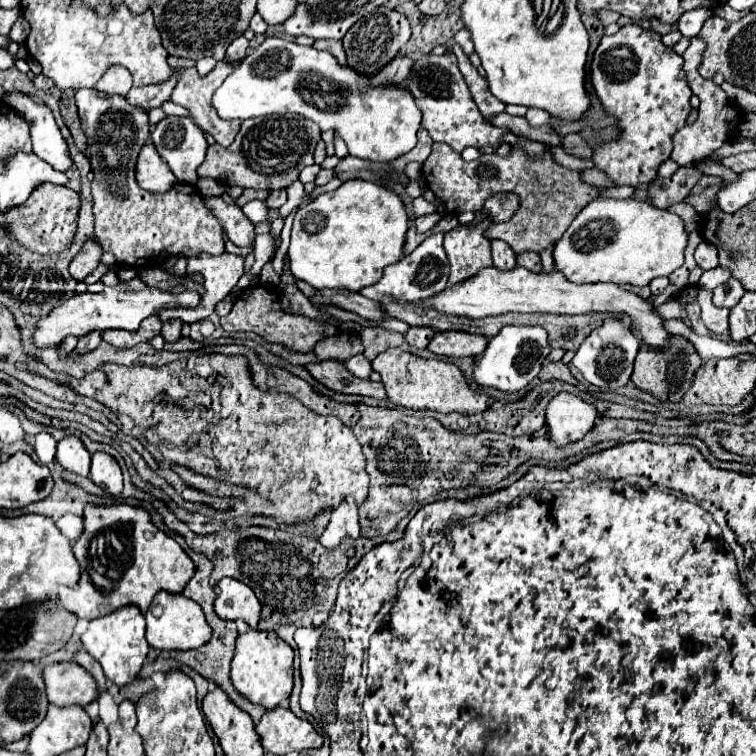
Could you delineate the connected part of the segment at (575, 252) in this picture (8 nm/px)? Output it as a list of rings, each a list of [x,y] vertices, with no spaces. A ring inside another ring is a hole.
[[[597,198],[587,204],[569,224],[561,240],[553,246],[555,268],[565,274],[565,278],[573,284],[587,282],[613,282],[613,284],[633,284],[647,286],[657,276],[669,276],[683,264],[683,250],[687,244],[687,232],[683,230],[683,220],[669,212],[659,210],[651,202],[641,202],[635,198],[629,200],[611,200]]]

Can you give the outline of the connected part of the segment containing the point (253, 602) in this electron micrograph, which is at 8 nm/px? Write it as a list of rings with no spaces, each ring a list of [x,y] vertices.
[[[223,578],[219,584],[219,598],[215,600],[215,612],[221,620],[245,620],[251,628],[257,628],[261,606],[253,590],[235,578]]]

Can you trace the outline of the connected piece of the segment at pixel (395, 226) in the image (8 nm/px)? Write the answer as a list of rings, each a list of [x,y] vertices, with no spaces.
[[[369,180],[343,182],[335,192],[325,192],[297,210],[289,244],[291,272],[313,288],[345,288],[349,292],[359,292],[377,282],[385,266],[399,262],[407,228],[409,216],[397,194]]]

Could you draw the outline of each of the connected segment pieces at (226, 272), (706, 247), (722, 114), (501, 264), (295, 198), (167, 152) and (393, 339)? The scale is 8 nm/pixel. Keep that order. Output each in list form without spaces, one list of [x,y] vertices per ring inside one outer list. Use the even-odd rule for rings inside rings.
[[[223,252],[221,256],[197,254],[197,256],[187,258],[187,276],[193,276],[193,274],[201,274],[201,278],[203,278],[203,292],[201,292],[199,306],[195,306],[195,308],[175,308],[175,312],[165,310],[165,312],[157,314],[161,320],[177,318],[183,324],[193,324],[193,322],[201,322],[201,320],[209,318],[213,314],[217,302],[221,302],[235,288],[237,280],[243,276],[243,258],[241,256],[235,256],[235,254],[229,254],[229,252]],[[181,312],[185,312],[185,316]]]
[[[701,242],[695,250],[695,262],[699,268],[703,270],[711,270],[711,268],[717,268],[719,262],[717,262],[717,248],[709,242]]]
[[[691,38],[691,46],[685,50],[683,54],[683,70],[687,74],[687,84],[691,88],[691,92],[701,100],[699,106],[699,116],[691,126],[681,128],[675,136],[673,136],[673,152],[671,152],[671,160],[675,160],[679,166],[691,166],[703,158],[707,158],[709,154],[713,154],[717,148],[721,148],[721,144],[725,144],[729,140],[729,132],[733,136],[735,126],[739,124],[743,112],[739,110],[737,104],[731,104],[729,98],[725,96],[725,92],[721,90],[721,86],[717,86],[713,80],[703,78],[697,72],[697,66],[701,64],[701,54],[705,50],[705,42],[701,42],[699,38]]]
[[[493,240],[491,252],[493,252],[493,266],[497,270],[513,270],[515,268],[515,252],[509,246],[505,246],[503,240]]]
[[[299,180],[293,182],[291,186],[287,186],[287,194],[289,194],[289,200],[279,208],[279,216],[281,216],[281,218],[287,218],[293,208],[297,208],[297,206],[309,202],[309,198],[311,198],[311,196],[305,196],[303,184],[301,184]]]
[[[167,116],[165,120],[161,120],[153,134],[153,144],[159,152],[159,156],[169,164],[171,172],[177,176],[177,180],[181,184],[195,184],[199,180],[197,176],[197,168],[203,164],[205,160],[205,152],[207,152],[207,140],[203,130],[191,120],[191,118],[177,118],[177,116]]]
[[[363,328],[359,334],[361,334],[363,346],[365,346],[363,356],[367,360],[373,360],[377,354],[385,352],[387,348],[403,344],[403,336],[399,332],[391,332],[391,330],[383,330],[383,328]]]

